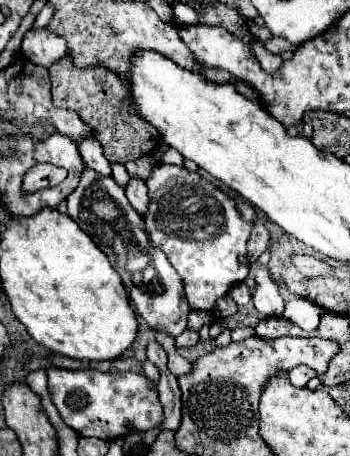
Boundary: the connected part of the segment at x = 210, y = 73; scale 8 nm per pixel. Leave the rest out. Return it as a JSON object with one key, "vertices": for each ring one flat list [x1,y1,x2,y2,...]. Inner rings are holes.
{"vertices":[[200,66,200,74,204,74,208,80,214,80,214,82,230,82,232,80,232,76,224,70,208,70,208,68]]}

